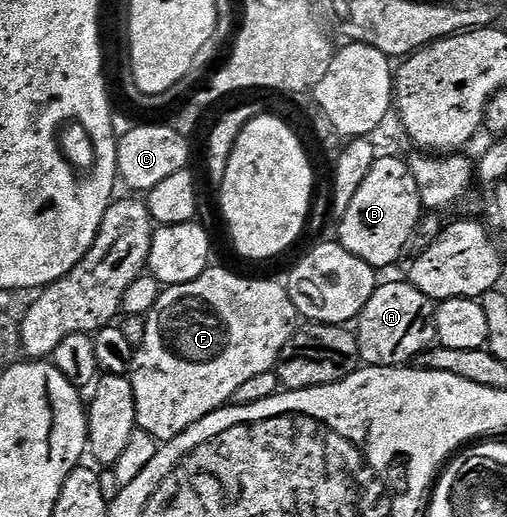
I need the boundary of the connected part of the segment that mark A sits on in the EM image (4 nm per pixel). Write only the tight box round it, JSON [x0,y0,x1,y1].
[356,281,435,367]

